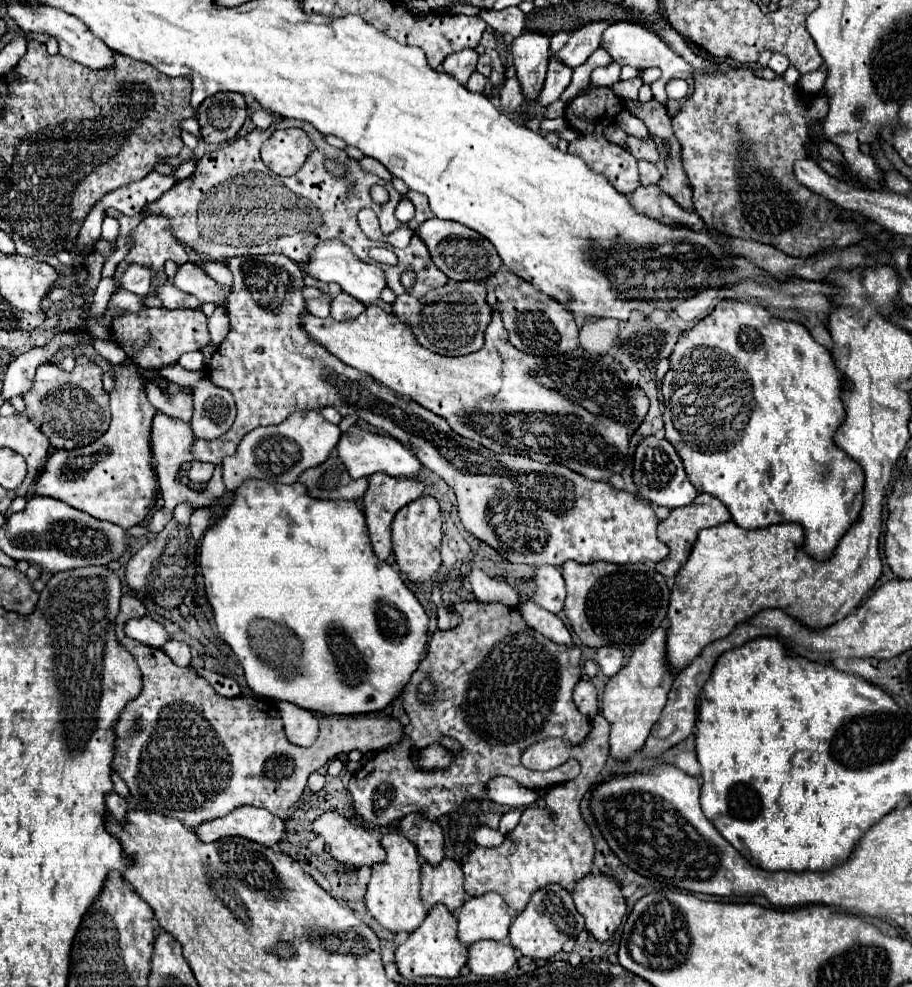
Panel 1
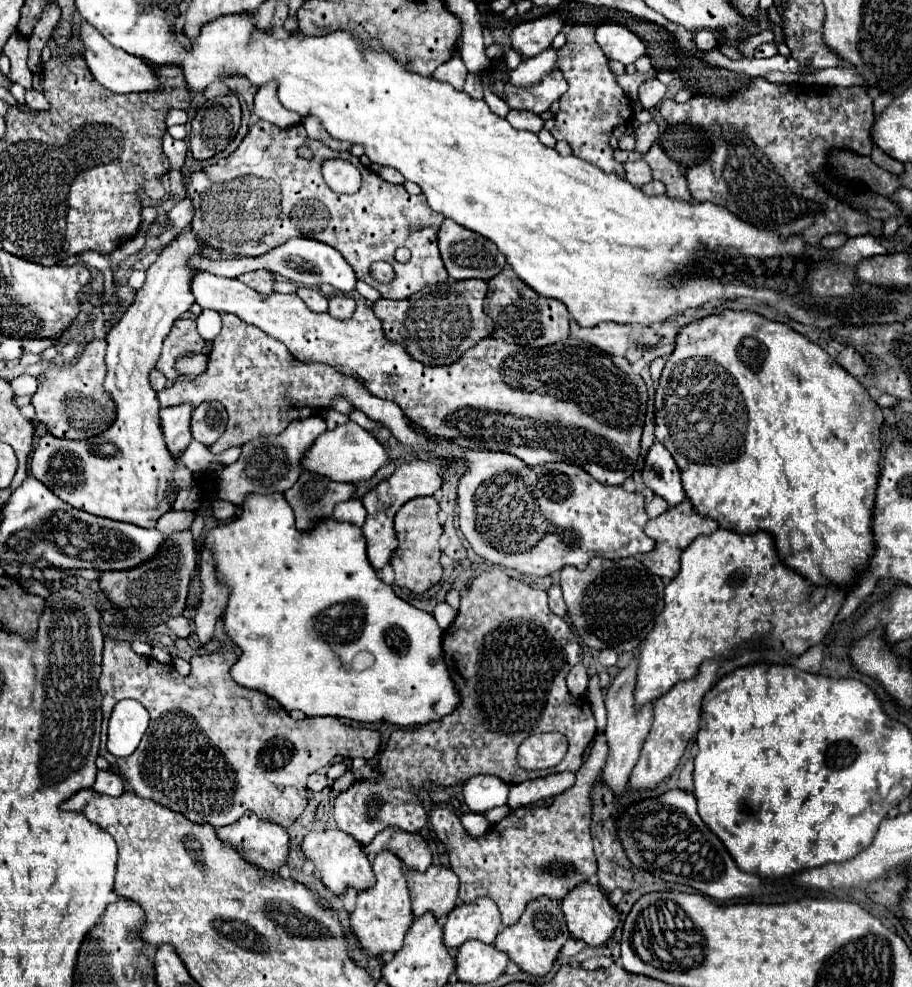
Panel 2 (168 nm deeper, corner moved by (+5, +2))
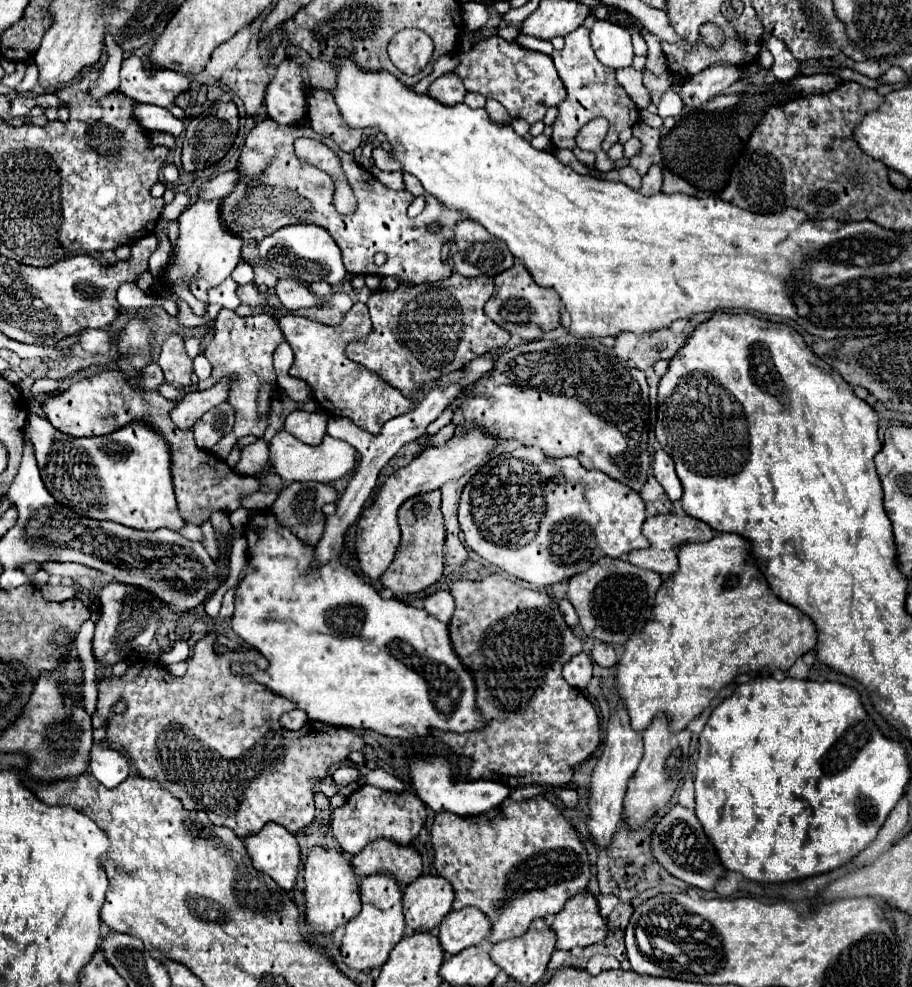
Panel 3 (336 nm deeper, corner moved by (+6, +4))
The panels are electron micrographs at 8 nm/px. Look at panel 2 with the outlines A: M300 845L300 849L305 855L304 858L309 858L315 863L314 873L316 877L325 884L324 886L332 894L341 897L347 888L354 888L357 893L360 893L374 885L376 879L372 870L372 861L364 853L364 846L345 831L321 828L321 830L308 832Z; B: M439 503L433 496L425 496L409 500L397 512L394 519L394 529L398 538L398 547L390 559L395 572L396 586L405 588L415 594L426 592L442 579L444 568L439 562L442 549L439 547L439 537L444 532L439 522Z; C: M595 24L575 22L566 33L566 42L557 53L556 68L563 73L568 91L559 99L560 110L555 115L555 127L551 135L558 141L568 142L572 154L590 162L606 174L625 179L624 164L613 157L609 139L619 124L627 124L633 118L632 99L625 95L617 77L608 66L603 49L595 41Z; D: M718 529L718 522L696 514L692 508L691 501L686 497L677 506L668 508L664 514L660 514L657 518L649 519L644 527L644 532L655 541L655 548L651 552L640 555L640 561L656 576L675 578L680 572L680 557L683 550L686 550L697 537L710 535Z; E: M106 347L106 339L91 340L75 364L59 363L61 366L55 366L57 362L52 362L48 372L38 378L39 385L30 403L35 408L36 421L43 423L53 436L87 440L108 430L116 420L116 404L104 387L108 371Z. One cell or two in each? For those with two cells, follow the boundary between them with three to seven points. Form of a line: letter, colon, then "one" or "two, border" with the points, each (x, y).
A: one
B: one
C: one
D: one
E: one

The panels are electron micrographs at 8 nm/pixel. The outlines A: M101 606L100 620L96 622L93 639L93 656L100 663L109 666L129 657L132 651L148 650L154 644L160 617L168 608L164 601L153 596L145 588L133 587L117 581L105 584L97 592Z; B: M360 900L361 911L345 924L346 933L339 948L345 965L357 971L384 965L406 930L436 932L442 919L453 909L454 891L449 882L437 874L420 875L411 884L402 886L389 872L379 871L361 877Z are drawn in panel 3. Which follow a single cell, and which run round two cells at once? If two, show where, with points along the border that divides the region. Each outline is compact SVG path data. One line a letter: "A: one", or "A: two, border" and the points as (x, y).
A: one
B: two, border (402, 886), (402, 913), (406, 929)

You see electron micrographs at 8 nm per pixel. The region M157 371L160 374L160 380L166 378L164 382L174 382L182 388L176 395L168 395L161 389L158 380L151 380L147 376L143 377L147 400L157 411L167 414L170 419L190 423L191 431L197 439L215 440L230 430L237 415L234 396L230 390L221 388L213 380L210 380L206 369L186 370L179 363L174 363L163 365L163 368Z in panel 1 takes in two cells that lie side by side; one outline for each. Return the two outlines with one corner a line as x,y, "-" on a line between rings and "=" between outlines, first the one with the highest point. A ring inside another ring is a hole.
179,363
163,365
157,370
160,380
177,384
182,390
191,394
193,399
193,415
189,421
194,437
203,440
215,440
230,430
237,415
234,396
227,388
221,388
207,374
206,369
186,370
=
145,376
143,381
145,381
147,400
157,411
167,414
170,419
189,423
193,415
193,399
191,399
191,394
181,390
176,395
168,395
161,389
161,384
158,380
151,380

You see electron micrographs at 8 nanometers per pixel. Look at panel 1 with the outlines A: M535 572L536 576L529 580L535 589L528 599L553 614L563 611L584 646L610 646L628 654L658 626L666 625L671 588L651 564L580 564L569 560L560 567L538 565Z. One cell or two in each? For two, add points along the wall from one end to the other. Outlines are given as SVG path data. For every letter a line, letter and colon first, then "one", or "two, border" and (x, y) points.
A: two, border (559, 567), (566, 593), (563, 601), (563, 610)

